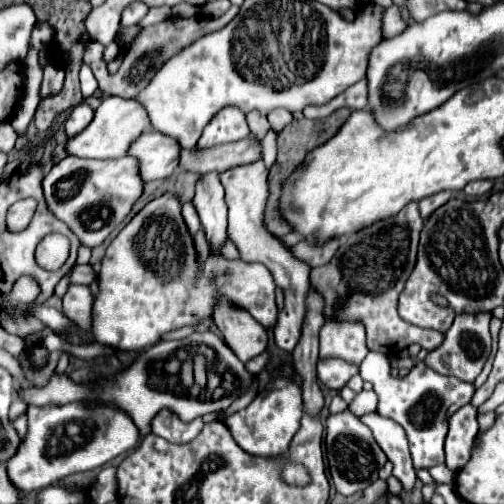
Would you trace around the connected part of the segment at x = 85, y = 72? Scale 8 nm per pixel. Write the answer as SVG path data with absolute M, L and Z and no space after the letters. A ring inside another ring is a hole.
M81 63L81 69L79 69L79 77L81 77L81 91L83 91L83 97L89 97L95 93L97 89L97 79L91 71L91 67L87 63Z

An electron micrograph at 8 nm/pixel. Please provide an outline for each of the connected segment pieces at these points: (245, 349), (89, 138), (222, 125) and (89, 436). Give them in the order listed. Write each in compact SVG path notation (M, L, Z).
M219 301L213 313L215 327L223 335L229 349L247 363L249 359L261 355L267 349L267 331L243 309L233 307L231 303Z
M105 97L97 107L93 121L85 127L85 131L67 139L65 153L77 155L81 159L117 159L127 155L129 143L135 141L147 129L149 129L149 117L137 101L121 97Z
M223 107L205 127L197 147L211 147L217 143L241 141L249 135L245 113L239 107Z
M51 405L51 407L29 407L29 431L21 443L17 455L9 459L9 479L25 493L53 485L55 481L97 469L121 453L127 453L139 437L139 429L121 409L103 405Z

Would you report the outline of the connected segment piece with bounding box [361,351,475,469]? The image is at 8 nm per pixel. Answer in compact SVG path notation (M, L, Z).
M367 353L361 363L361 377L363 381L373 383L373 391L379 397L377 413L381 417L393 419L399 423L409 439L409 449L413 455L415 469L429 469L433 465L443 463L443 443L449 429L449 417L463 405L467 405L475 393L473 383L459 381L457 377L439 375L433 369L425 367L423 361L415 361L413 369L405 377L393 377L389 373L389 365L385 355L381 353Z

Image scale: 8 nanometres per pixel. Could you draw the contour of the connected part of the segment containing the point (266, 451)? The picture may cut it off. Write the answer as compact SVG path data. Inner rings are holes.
M275 379L271 381L249 407L233 413L225 425L229 427L235 443L255 457L283 457L289 451L289 443L293 435L299 431L299 419L303 415L303 399L301 389L291 379Z

